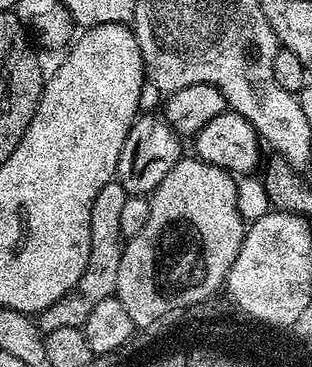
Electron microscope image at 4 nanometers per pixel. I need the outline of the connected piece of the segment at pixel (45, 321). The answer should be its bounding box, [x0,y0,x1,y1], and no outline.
[38,180,128,334]

